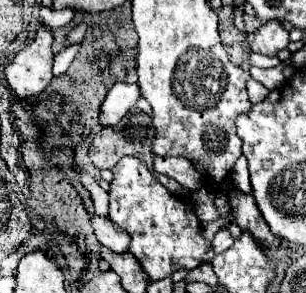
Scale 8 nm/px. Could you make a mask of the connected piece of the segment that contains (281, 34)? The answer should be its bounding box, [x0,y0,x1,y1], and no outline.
[251,21,289,57]

